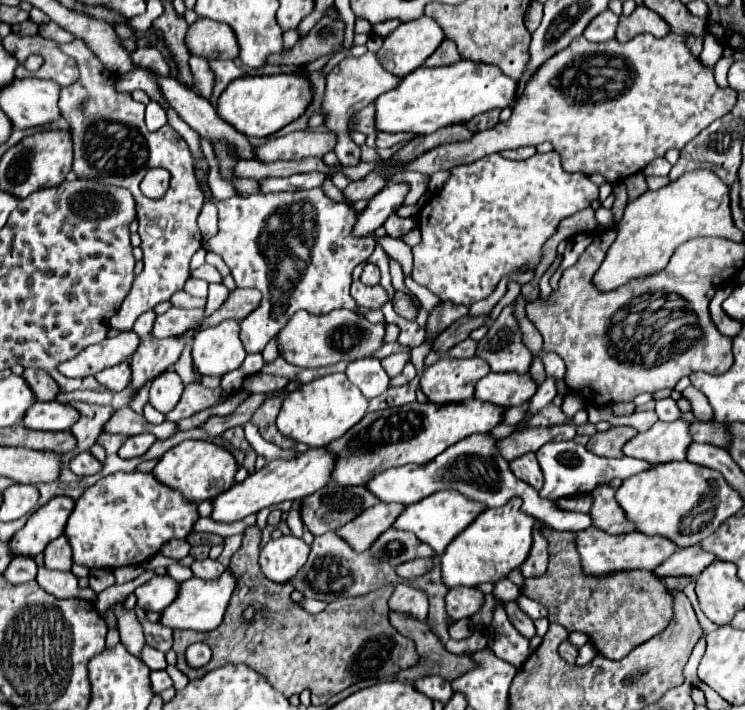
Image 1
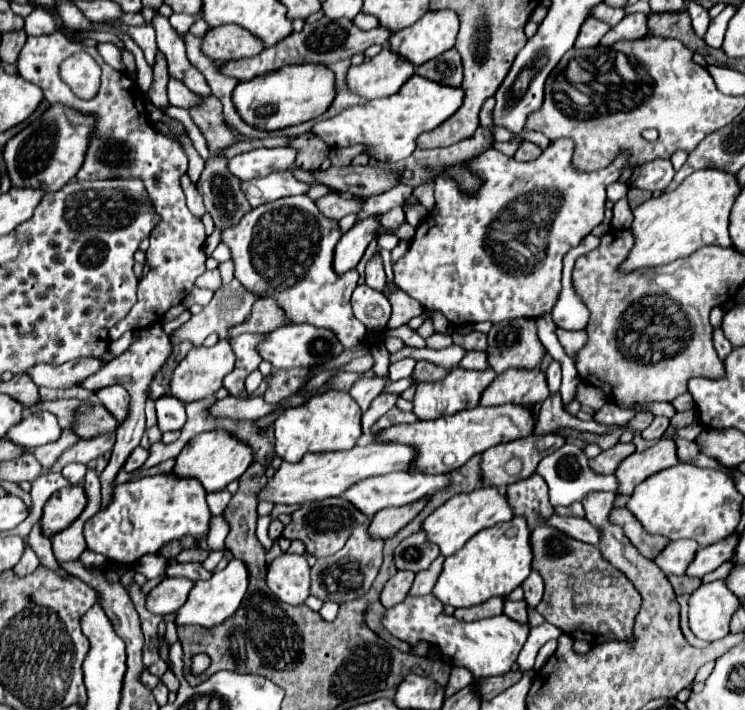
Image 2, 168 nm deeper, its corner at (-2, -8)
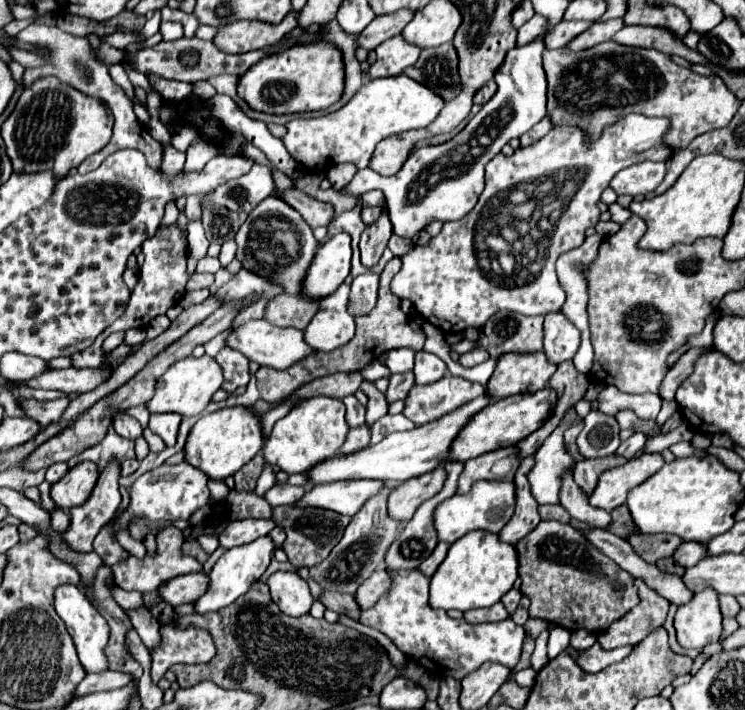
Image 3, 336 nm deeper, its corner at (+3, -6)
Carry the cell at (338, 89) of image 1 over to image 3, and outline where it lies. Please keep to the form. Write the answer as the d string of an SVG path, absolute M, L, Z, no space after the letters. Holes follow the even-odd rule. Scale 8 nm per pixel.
M395 36L385 40L375 48L377 60L369 66L367 76L369 80L385 78L385 76L396 76L401 74L407 66L413 66L419 58L419 48L405 42L403 36Z

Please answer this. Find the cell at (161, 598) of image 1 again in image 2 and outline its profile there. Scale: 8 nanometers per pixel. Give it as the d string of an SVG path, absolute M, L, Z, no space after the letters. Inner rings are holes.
M166 576L158 586L154 586L148 592L148 610L152 610L154 614L160 614L160 616L178 612L182 608L182 604L186 602L192 586L194 586L192 580Z

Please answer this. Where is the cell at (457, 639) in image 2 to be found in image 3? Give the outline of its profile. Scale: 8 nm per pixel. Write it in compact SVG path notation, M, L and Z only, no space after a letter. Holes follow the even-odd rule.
M391 570L393 586L387 596L383 596L373 608L361 612L361 624L371 626L387 634L405 654L413 656L421 666L437 676L453 676L455 680L465 678L485 662L505 664L515 668L525 630L511 618L489 624L469 624L465 620L453 620L447 612L429 608L429 578L417 570Z

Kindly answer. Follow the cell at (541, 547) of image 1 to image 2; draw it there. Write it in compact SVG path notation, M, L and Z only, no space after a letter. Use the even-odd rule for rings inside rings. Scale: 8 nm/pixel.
M532 572L528 576L528 580L522 584L522 590L524 590L524 600L528 602L528 606L536 608L542 600L542 590L544 590L544 582L542 582L540 574Z

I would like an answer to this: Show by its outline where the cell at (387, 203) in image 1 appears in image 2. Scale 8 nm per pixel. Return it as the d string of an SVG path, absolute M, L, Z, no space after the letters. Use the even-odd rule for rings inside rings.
M370 216L370 218L356 222L346 234L342 234L342 238L336 244L334 260L332 260L332 268L336 274L344 274L344 272L356 268L366 246L376 236L378 226L380 226L378 216Z

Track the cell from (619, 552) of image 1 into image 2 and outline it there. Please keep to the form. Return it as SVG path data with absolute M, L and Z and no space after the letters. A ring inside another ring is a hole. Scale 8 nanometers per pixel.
M676 540L670 542L670 546L666 550L662 550L662 554L658 554L656 564L666 572L666 574L684 574L688 564L694 560L696 550L698 550L698 542L694 540Z

